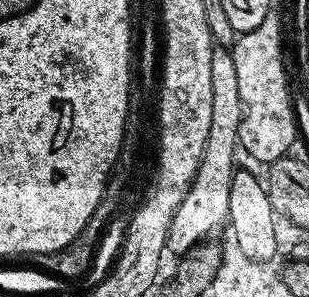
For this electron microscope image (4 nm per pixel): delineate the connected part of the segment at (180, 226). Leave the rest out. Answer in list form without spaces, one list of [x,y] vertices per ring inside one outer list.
[[[214,47],[213,49],[213,57],[211,58],[211,106],[213,107],[213,113],[211,114],[211,130],[207,134],[207,146],[205,147],[205,153],[203,154],[203,158],[199,162],[199,170],[195,174],[195,178],[191,182],[191,186],[187,190],[187,194],[183,198],[183,202],[180,206],[175,210],[175,218],[171,222],[171,228],[166,238],[166,249],[171,253],[172,251],[176,255],[175,257],[181,258],[188,254],[194,247],[200,244],[202,241],[208,241],[210,237],[214,234],[212,232],[217,232],[220,228],[224,229],[226,227],[229,211],[227,210],[227,198],[231,194],[231,178],[233,177],[235,171],[235,165],[233,165],[233,151],[237,152],[238,138],[237,138],[237,127],[240,126],[241,117],[242,117],[242,103],[239,96],[239,87],[238,87],[238,79],[235,74],[235,62],[232,61],[232,54],[228,47]]]

